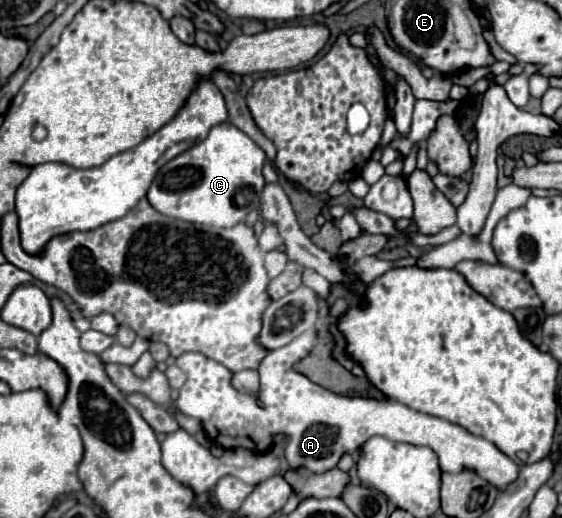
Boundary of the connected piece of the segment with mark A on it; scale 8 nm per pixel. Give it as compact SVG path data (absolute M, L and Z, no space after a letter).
M308 330L288 346L268 352L258 366L260 388L256 396L236 392L231 385L233 373L221 364L214 365L204 354L182 354L176 360L176 366L186 372L188 380L180 388L180 396L168 406L168 412L198 418L204 424L208 438L226 450L240 446L254 452L264 452L274 446L276 434L284 434L288 438L284 456L292 470L324 474L336 468L344 454L354 454L358 448L362 448L368 438L384 436L394 442L428 446L438 454L442 472L462 472L468 468L478 472L498 490L506 488L518 478L518 464L514 460L504 456L490 440L474 436L462 426L416 412L392 400L346 398L298 374L292 364L310 352L314 340L316 332Z

